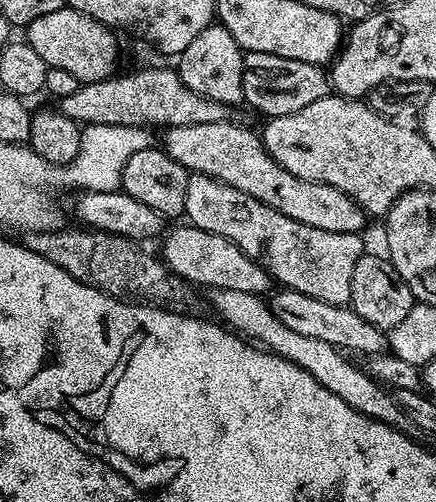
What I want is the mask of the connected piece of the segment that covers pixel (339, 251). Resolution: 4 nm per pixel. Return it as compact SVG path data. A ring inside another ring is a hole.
M189 174L186 185L186 205L184 215L191 226L206 229L206 233L218 233L218 237L226 237L246 253L281 288L298 293L306 293L306 297L318 297L318 301L326 301L330 305L351 304L350 280L354 277L354 265L366 254L364 235L360 233L330 233L326 229L314 229L310 225L302 225L302 221L294 221L294 217L286 217L286 213L278 213L270 205L262 205L250 193L242 193L242 189L234 189L214 177Z

